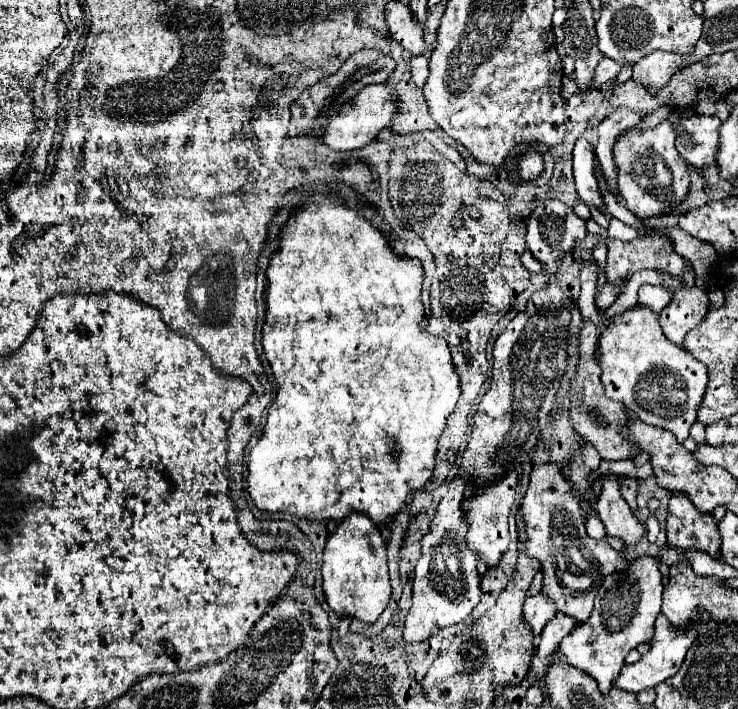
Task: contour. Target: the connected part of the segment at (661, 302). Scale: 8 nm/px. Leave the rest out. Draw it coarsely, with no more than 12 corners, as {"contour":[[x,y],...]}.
{"contour":[[643,284],[639,304],[661,312],[671,300],[663,286]]}

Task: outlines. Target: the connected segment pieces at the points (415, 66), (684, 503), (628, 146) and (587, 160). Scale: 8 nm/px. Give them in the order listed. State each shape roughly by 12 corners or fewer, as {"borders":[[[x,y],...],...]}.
{"borders":[[[411,59],[411,80],[422,87],[429,75],[429,60]],[[683,492],[667,506],[667,544],[713,558],[719,528]],[[669,120],[625,130],[617,190],[639,218],[669,214],[689,190]],[[581,136],[573,148],[577,194],[603,214],[593,144]]]}

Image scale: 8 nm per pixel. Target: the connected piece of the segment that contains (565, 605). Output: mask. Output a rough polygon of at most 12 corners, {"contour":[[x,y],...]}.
{"contour":[[555,462],[521,504],[543,592],[585,622],[605,574],[627,568],[587,534]]}

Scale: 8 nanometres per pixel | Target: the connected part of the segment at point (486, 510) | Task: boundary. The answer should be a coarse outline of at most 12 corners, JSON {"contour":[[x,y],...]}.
{"contour":[[517,472],[475,492],[467,544],[495,566],[509,546]]}

